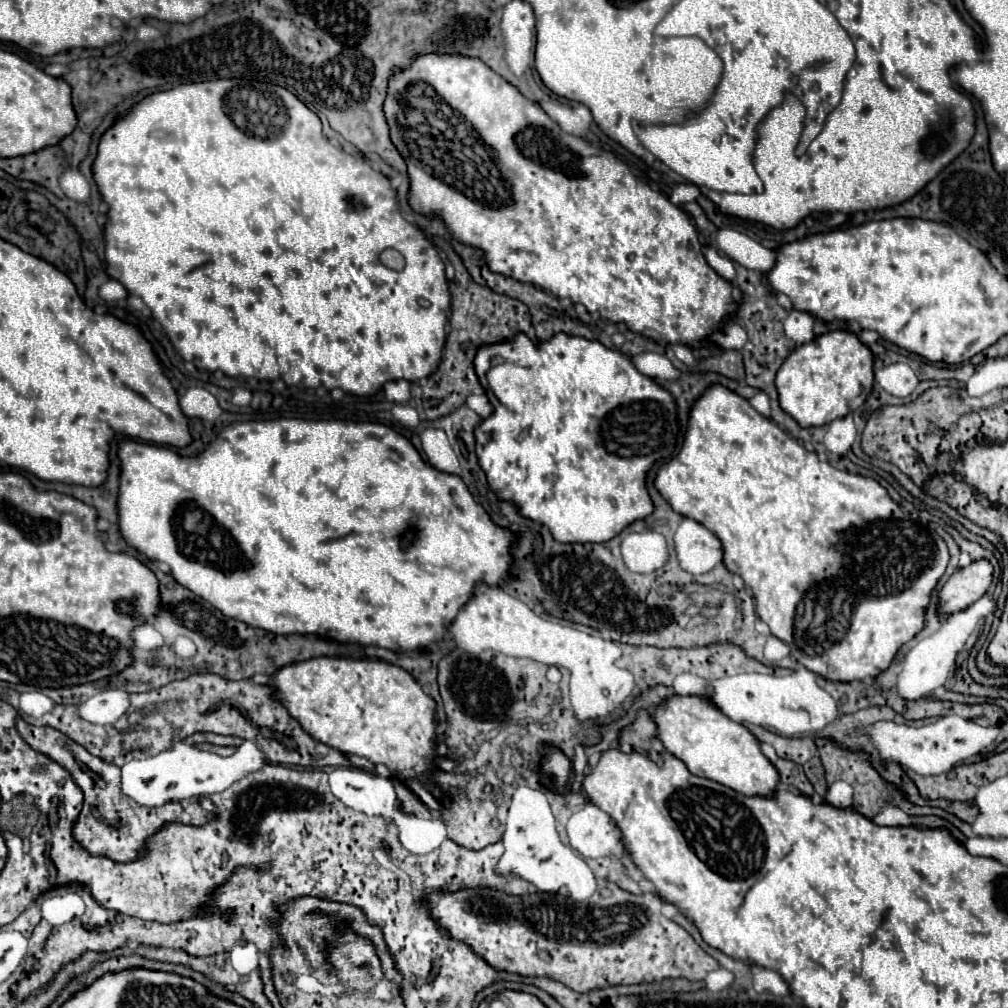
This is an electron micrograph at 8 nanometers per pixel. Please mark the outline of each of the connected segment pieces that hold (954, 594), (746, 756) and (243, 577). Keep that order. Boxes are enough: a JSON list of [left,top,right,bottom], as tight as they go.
[[939,559,993,615],[653,695,779,797],[119,419,519,651]]

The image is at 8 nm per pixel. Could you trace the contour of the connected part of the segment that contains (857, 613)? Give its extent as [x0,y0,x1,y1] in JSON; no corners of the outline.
[655,385,949,681]

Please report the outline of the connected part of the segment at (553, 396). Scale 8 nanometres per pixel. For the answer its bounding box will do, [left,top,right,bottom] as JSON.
[475,333,679,543]

